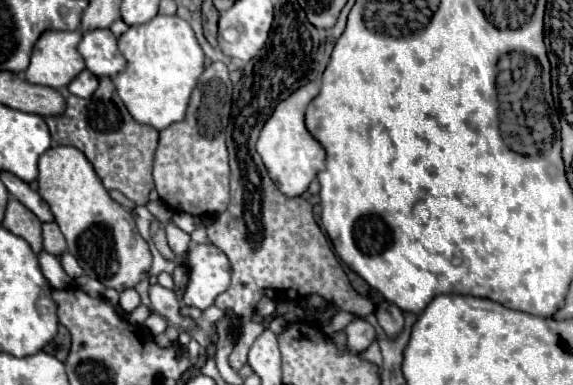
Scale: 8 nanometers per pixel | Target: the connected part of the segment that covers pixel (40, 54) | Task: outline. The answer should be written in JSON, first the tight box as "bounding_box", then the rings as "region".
{"bounding_box":[25,30,85,90],"region":[[[47,30],[41,34],[25,72],[27,80],[55,90],[65,88],[77,74],[81,74],[81,70],[85,70],[85,60],[77,52],[79,40],[79,32]]]}

